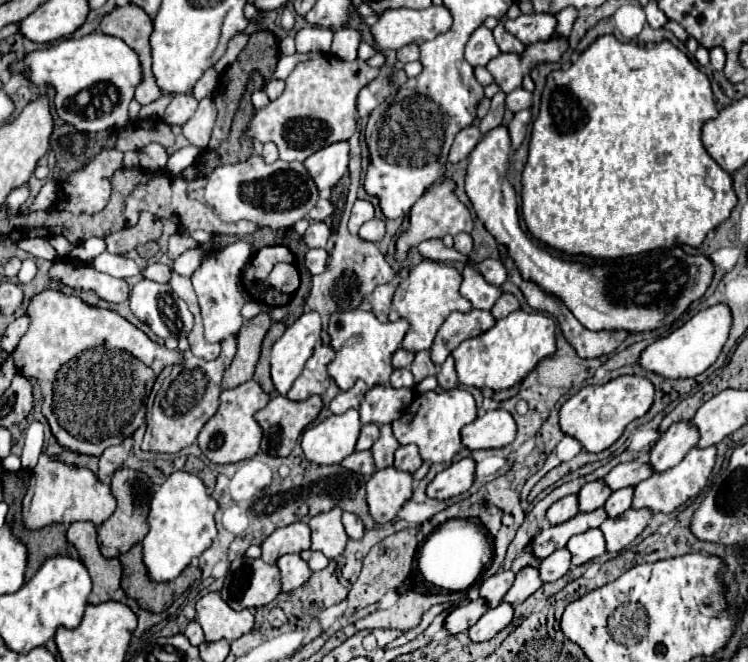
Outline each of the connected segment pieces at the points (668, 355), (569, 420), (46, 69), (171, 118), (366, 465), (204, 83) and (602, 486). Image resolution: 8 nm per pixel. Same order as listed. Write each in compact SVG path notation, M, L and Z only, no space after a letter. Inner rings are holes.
M715 304L707 310L697 312L689 322L685 322L681 328L677 328L669 336L655 340L647 350L643 350L639 364L645 370L651 370L665 378L693 378L697 374L703 374L721 354L721 350L729 338L729 328L731 328L729 306Z
M619 376L601 386L585 386L563 404L559 412L559 424L563 432L577 438L585 450L603 452L619 440L629 422L647 414L653 404L653 396L655 388L643 376Z
M93 32L79 40L69 38L59 44L35 50L15 60L11 72L23 74L33 86L53 86L55 110L59 120L71 124L79 132L101 132L107 128L123 128L127 122L127 106L141 82L139 58L123 40Z
M179 94L169 102L163 120L169 126L173 126L173 124L183 126L195 114L195 110L197 110L197 100L191 94Z
M365 450L365 452L353 452L341 464L343 464L343 468L359 472L363 476L371 476L375 472L375 460L373 460L369 450Z
M214 67L209 68L205 71L203 76L195 84L193 88L193 96L200 101L203 98L212 95L219 83L219 77L214 69Z
M603 480L587 482L579 492L579 510L581 512L597 510L607 502L609 496L611 496L611 488Z

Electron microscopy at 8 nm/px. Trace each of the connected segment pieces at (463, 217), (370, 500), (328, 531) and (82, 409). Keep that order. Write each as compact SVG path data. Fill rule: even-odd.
M451 180L431 186L426 190L425 194L415 202L415 206L409 212L409 226L407 230L401 234L401 238L397 240L395 246L395 258L403 260L407 250L411 246L417 246L423 240L431 240L431 238L443 238L445 234L459 234L459 232L471 232L473 228L473 220L471 220L471 212L465 208L465 204L461 200L457 200L454 192L455 184Z
M393 466L377 470L367 482L367 504L371 516L379 524L391 522L401 506L413 494L413 478L409 472Z
M331 508L329 512L317 514L309 520L311 550L323 552L331 560L341 556L347 544L347 534L341 524L341 512L341 508Z
M45 290L37 294L29 304L27 314L31 316L29 330L21 336L11 358L23 376L37 378L43 396L41 412L51 426L51 434L61 448L75 454L99 458L105 448L117 446L125 438L133 436L133 432L145 422L147 410L143 406L151 394L155 378L165 366L183 362L183 354L179 350L167 350L163 344L153 342L117 312L87 306L81 298L65 296L63 292Z

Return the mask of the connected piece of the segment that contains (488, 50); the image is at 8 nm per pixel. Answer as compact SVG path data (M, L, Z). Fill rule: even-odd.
M479 26L471 34L471 38L465 46L465 58L471 66L485 66L491 58L495 58L499 54L501 52L499 52L499 46L493 40L493 32L485 26Z

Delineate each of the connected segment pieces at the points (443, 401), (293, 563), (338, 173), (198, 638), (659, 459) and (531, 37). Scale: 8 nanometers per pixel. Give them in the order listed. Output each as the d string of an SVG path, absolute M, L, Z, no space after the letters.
M453 388L447 392L423 392L411 402L411 408L393 422L399 444L415 444L425 462L451 462L461 450L461 428L477 418L477 406L469 390Z
M287 554L281 556L277 560L277 566L281 570L281 582L283 582L283 590L291 592L295 588L299 588L301 584L305 584L311 576L309 564L299 556L299 554Z
M339 142L315 152L303 162L303 166L307 168L317 188L327 190L333 188L347 174L347 162L349 162L349 144Z
M193 620L193 622L189 622L189 626L187 626L187 630L185 630L185 636L189 638L189 642L193 644L193 646L199 646L203 640L205 640L205 636L203 636L203 628Z
M689 420L675 422L669 426L667 432L661 434L659 442L649 452L649 464L655 472L673 468L687 456L693 446L697 446L697 442L699 430Z
M521 14L515 20L505 20L503 26L509 34L513 34L525 46L529 46L535 42L549 40L557 26L557 20L551 14Z

